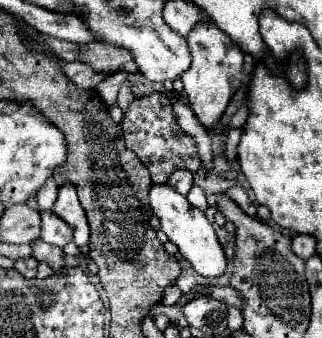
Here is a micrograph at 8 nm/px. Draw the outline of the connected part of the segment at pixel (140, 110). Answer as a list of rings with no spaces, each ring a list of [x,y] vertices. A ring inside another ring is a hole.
[[[151,93],[145,97],[137,97],[129,105],[121,121],[121,127],[123,137],[129,143],[129,149],[133,149],[137,157],[141,157],[141,161],[151,173],[153,183],[165,183],[175,167],[187,167],[193,173],[199,169],[201,159],[197,153],[197,143],[193,137],[181,131],[173,111],[173,103],[165,93]]]

